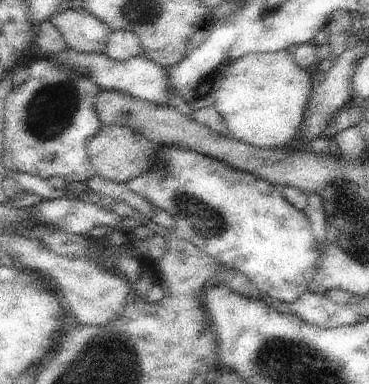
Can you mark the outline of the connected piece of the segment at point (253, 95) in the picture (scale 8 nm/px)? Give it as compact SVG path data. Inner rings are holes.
M291 48L250 53L229 66L214 106L232 137L258 148L282 148L300 137L314 87L312 70L300 68Z

